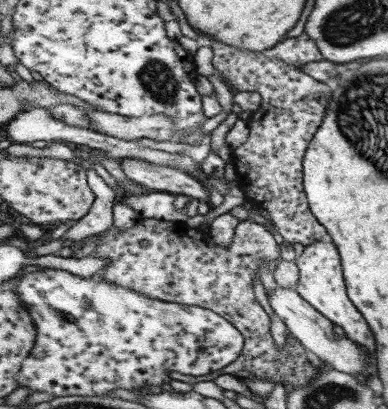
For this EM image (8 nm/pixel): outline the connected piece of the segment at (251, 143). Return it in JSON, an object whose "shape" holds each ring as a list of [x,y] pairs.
{"shape":[[[304,31],[300,37],[286,39],[265,51],[237,51],[213,40],[207,41],[206,44],[214,52],[213,66],[222,73],[222,79],[230,89],[233,88],[234,92],[256,91],[262,97],[259,108],[252,111],[251,116],[246,120],[249,127],[248,139],[231,152],[236,171],[236,182],[243,191],[245,199],[251,202],[256,209],[262,208],[268,211],[270,221],[277,230],[277,237],[284,242],[301,243],[306,246],[320,239],[330,239],[326,228],[310,211],[303,187],[302,161],[310,139],[314,137],[320,123],[325,118],[328,101],[332,95],[332,90],[324,82],[316,81],[312,76],[300,70],[300,67],[306,63],[323,59],[316,43],[309,39]]]}

